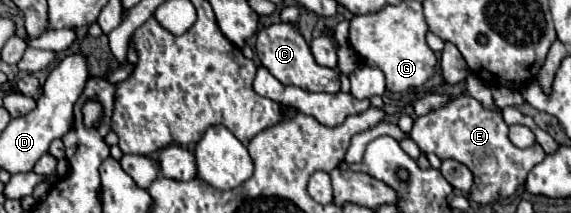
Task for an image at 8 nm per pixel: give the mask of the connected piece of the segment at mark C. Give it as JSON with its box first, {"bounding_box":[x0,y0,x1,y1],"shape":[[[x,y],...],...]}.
{"bounding_box":[256,23,340,93],"shape":[[[272,23],[264,27],[258,33],[256,39],[256,53],[262,65],[282,83],[282,85],[294,85],[304,91],[324,91],[324,93],[336,93],[340,91],[340,73],[330,67],[322,67],[316,63],[308,41],[300,33],[298,25],[294,23]]]}

